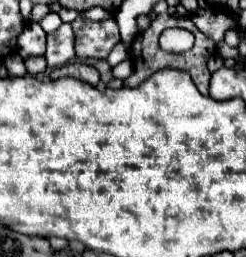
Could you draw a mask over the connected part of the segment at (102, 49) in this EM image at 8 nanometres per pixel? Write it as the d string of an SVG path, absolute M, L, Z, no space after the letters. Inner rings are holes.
M76 19L72 23L74 29L74 49L76 49L76 57L80 59L106 59L112 51L112 47L120 41L120 33L118 33L118 25L114 19L106 19L106 21L84 21L84 19Z

